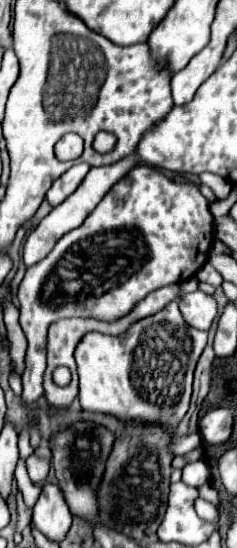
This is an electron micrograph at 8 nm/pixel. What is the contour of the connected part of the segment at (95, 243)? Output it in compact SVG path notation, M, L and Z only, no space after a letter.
M138 165L130 171L130 175L120 179L78 229L66 233L46 259L34 267L28 267L24 281L20 283L20 325L28 339L26 369L22 373L24 391L20 395L22 407L32 407L44 393L42 375L46 369L46 329L50 323L62 317L94 317L100 321L118 321L130 313L148 293L194 277L196 271L208 261L212 243L214 217L198 185L174 183L162 169L152 165Z

